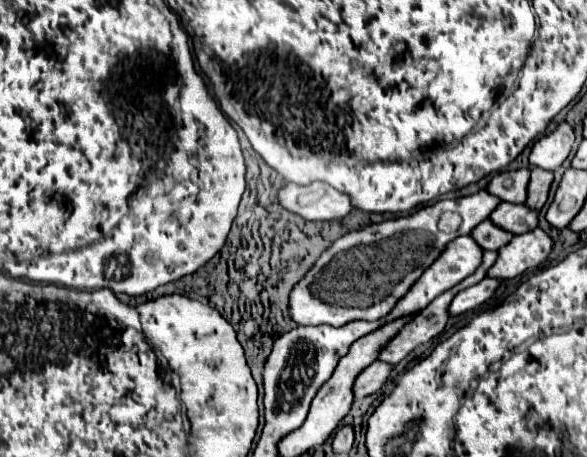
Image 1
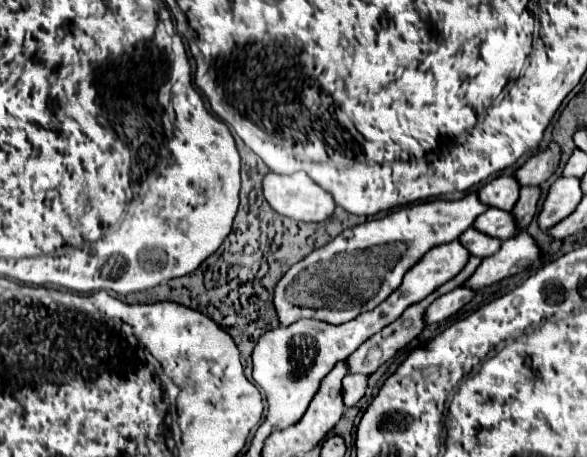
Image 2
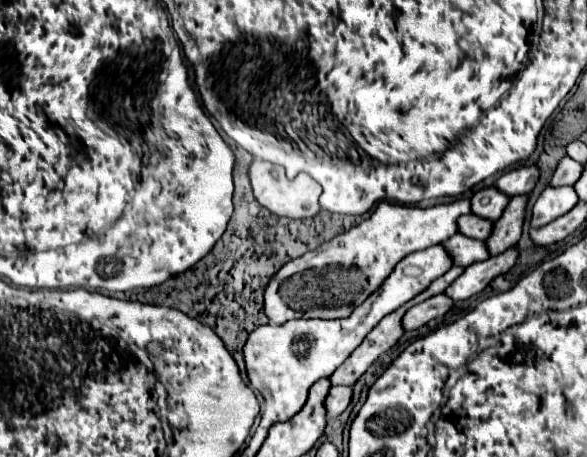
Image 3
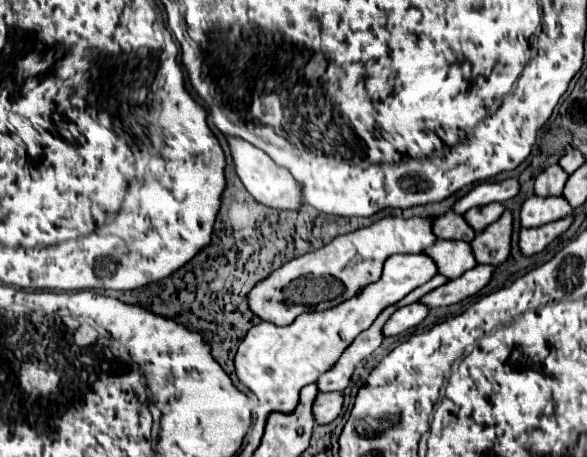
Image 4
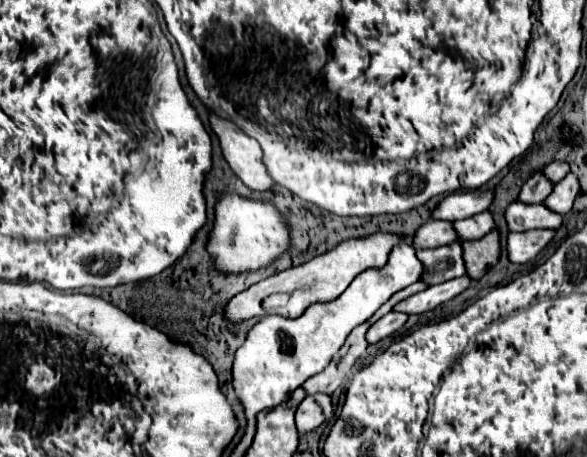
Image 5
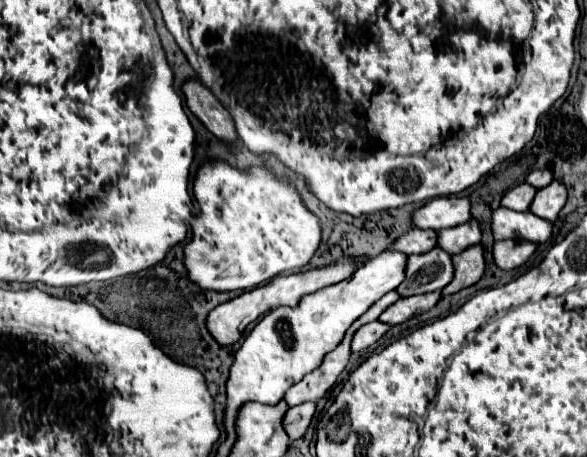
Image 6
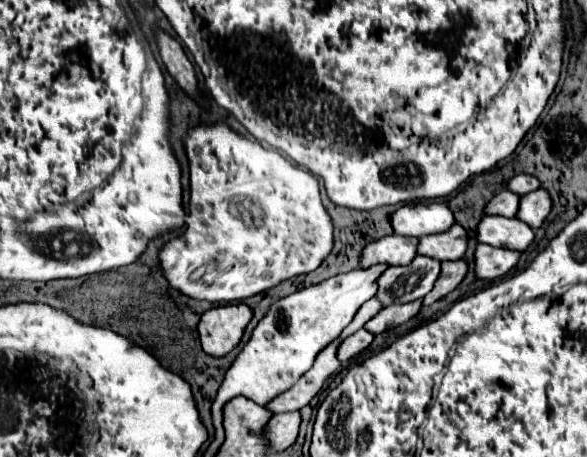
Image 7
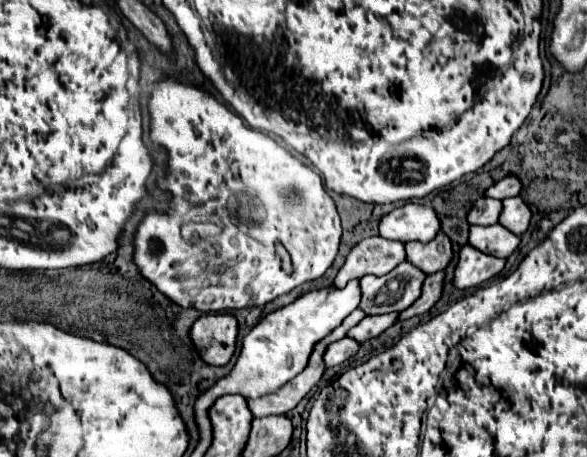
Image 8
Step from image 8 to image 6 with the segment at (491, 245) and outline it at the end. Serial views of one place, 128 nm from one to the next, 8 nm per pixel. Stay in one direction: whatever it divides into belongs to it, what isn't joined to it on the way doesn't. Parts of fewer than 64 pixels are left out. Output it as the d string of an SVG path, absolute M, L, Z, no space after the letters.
M496 208L492 212L492 236L494 240L528 240L542 244L552 234L552 222L542 220L530 212L514 212L508 208Z

